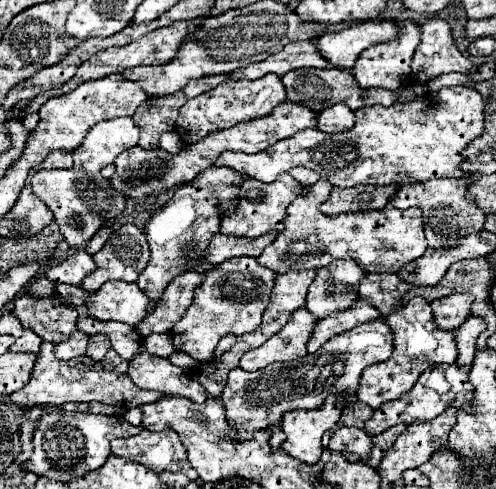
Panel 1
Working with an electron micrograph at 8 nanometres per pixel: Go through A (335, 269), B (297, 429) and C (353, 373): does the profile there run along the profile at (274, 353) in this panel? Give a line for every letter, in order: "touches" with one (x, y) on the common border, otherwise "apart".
A: touches (310, 311)
B: apart
C: touches (271, 363)

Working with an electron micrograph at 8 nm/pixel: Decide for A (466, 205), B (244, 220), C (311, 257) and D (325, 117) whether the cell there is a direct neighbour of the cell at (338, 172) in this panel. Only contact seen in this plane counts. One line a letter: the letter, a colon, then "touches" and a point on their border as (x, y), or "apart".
A: touches (435, 178)
B: touches (267, 182)
C: touches (328, 180)
D: touches (339, 131)

